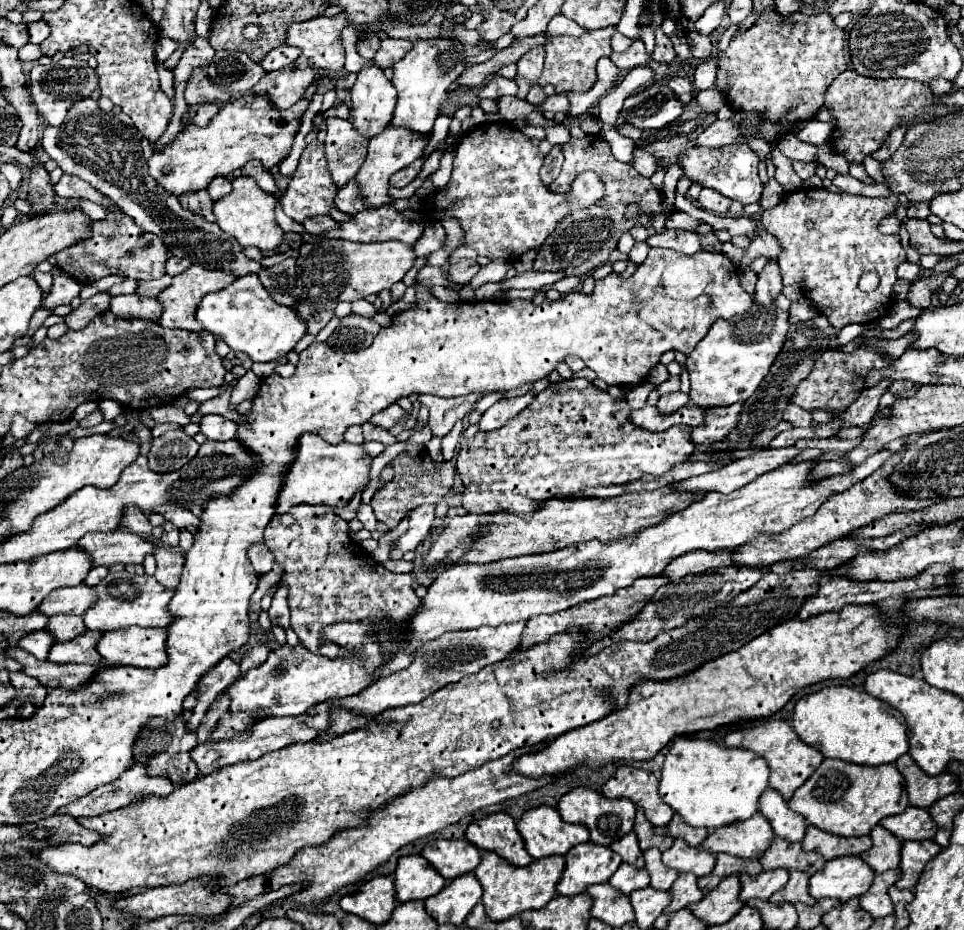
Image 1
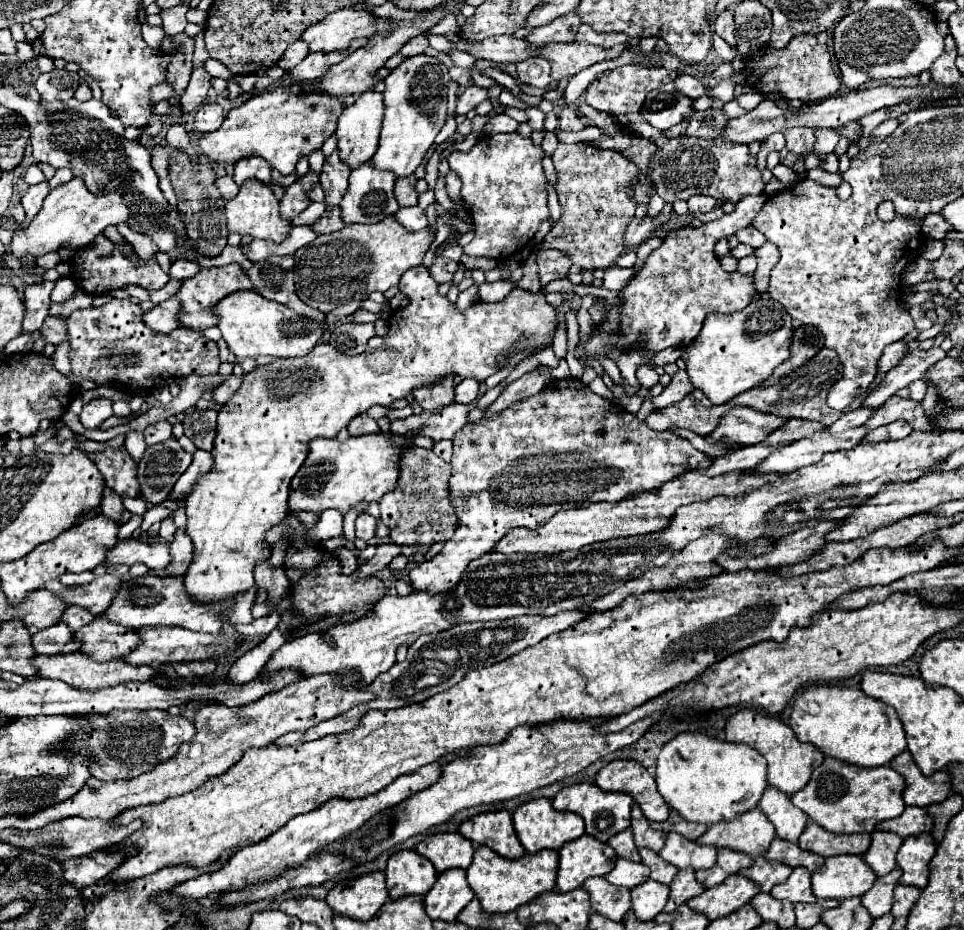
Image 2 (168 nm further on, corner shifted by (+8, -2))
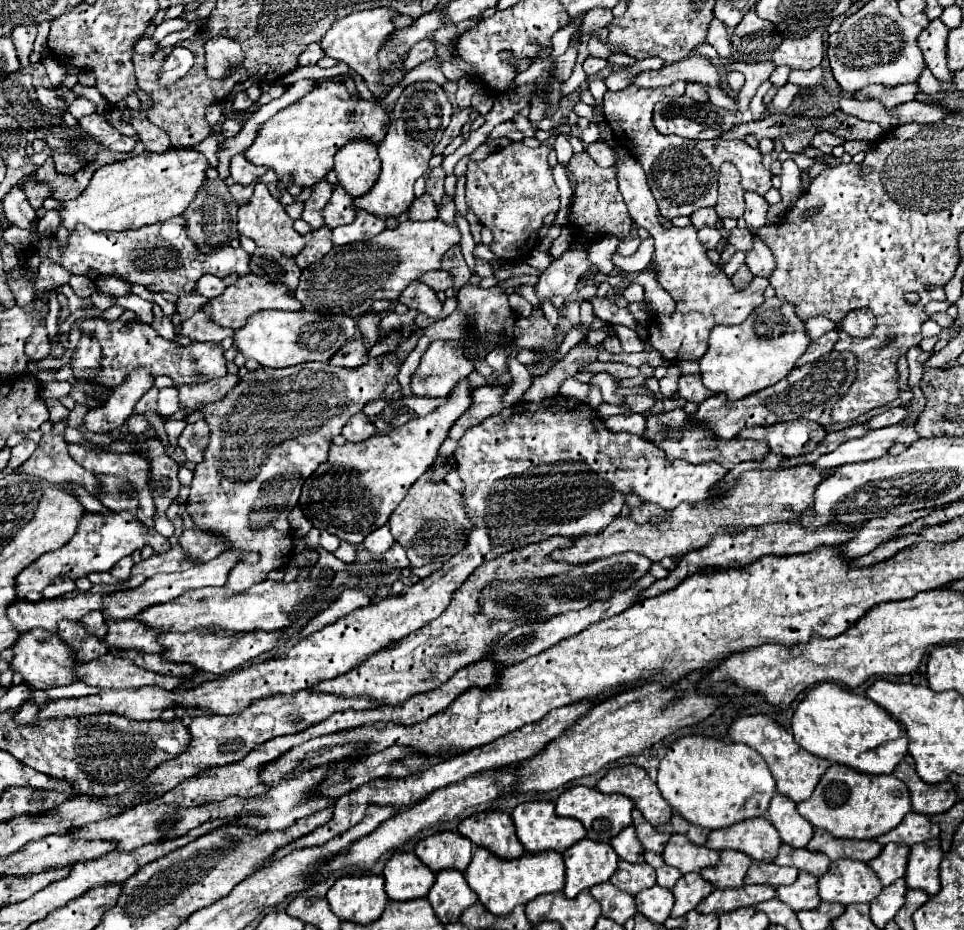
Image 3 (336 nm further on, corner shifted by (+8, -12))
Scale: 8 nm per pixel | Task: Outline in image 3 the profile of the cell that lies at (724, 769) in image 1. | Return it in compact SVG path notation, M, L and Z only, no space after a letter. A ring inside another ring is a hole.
M682 736L682 738L678 738L666 750L666 756L660 760L656 784L658 784L662 798L672 806L672 810L676 814L680 814L688 822L702 826L702 828L708 828L708 830L726 828L736 822L762 816L768 810L768 804L776 792L770 768L766 766L762 756L754 748L750 748L746 744L734 744L734 742L726 744L722 740L714 740L708 736Z

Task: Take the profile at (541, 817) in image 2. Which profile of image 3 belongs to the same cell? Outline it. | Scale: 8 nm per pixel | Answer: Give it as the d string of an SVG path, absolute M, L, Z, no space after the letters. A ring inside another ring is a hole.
M524 802L524 804L518 804L512 812L512 820L514 820L514 826L516 826L518 840L522 842L522 846L526 848L528 854L540 854L540 852L546 852L546 850L564 852L572 844L586 838L586 830L584 830L582 822L554 814L554 802Z

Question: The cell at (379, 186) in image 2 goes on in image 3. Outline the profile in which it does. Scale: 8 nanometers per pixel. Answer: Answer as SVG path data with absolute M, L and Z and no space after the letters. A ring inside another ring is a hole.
M356 210L356 216L350 224L332 230L332 242L340 246L340 244L366 240L380 234L384 228L386 228L386 218L378 218L376 214L370 214L366 210Z

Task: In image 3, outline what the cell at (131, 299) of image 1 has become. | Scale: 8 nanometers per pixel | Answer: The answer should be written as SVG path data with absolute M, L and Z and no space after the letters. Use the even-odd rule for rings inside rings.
M196 312L190 318L180 320L176 340L182 336L188 336L188 338L198 340L198 342L222 342L224 338L232 336L232 330L214 326L214 322L210 322L202 312Z

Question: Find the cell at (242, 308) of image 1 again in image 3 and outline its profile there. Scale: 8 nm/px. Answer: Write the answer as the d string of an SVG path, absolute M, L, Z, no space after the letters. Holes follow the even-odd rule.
M260 310L252 314L246 324L234 330L234 346L244 358L252 358L268 368L286 368L304 364L310 360L328 362L336 350L354 336L356 322L344 314L314 314L314 312L284 312L284 310Z

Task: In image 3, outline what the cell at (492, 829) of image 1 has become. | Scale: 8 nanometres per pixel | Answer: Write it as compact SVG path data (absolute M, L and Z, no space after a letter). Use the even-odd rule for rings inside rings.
M480 812L460 822L458 832L472 844L490 850L502 860L514 860L524 854L516 838L510 814L506 812Z

